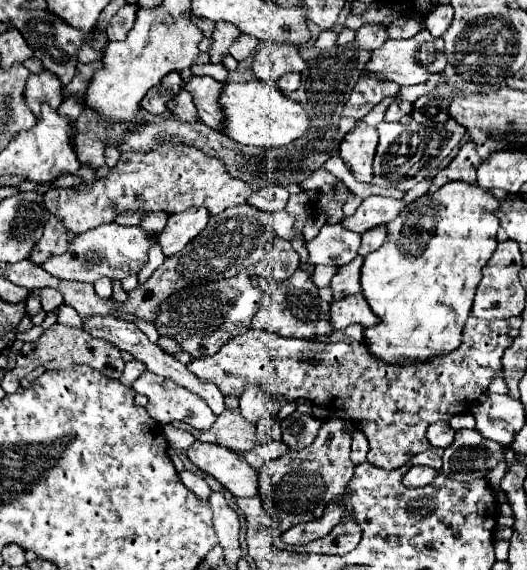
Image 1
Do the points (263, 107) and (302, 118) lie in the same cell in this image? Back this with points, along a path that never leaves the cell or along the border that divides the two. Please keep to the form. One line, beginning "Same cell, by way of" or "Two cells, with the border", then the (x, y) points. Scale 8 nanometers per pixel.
Same cell, by way of (283, 117)

